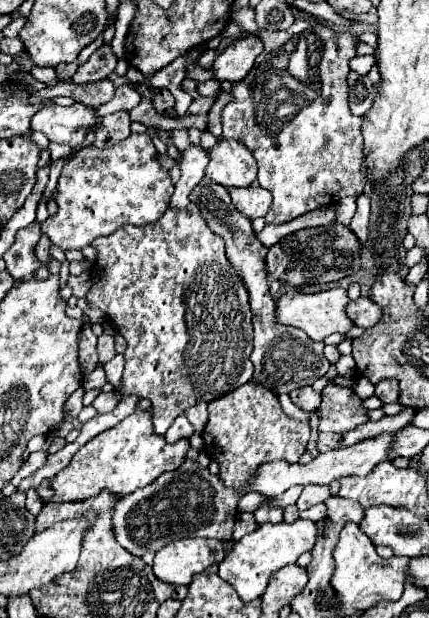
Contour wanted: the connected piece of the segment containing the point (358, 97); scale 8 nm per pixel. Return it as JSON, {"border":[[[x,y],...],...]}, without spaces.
{"border":[[[374,65],[372,71],[368,75],[360,75],[360,73],[350,73],[348,75],[348,87],[350,87],[350,109],[354,115],[364,115],[374,99],[376,99],[376,83],[380,79],[378,67]]]}

